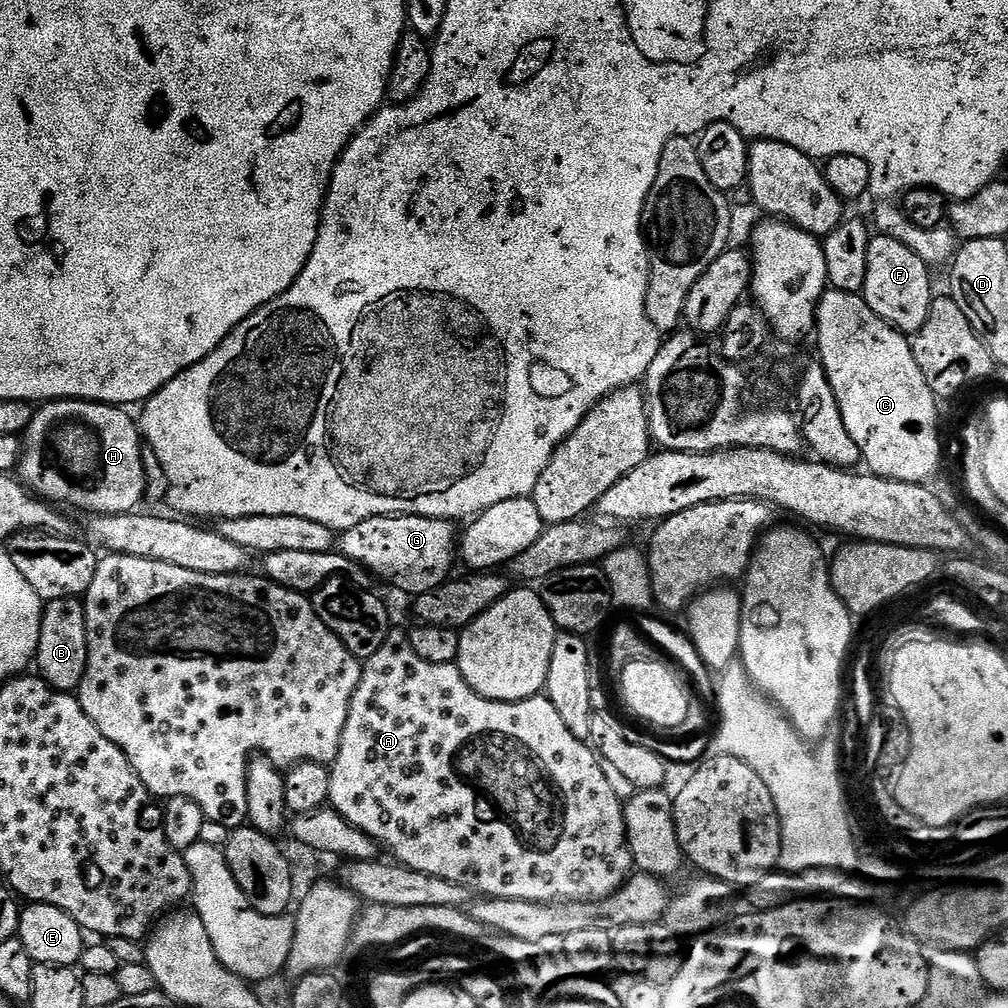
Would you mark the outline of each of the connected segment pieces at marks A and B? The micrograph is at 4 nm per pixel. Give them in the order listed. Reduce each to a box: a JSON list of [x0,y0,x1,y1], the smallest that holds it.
[[328,627,634,904],[34,596,88,693]]

